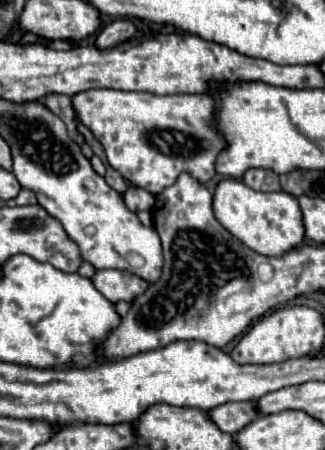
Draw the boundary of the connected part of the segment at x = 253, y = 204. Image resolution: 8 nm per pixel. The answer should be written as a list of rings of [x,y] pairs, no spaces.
[[[224,179],[218,183],[214,193],[214,215],[224,229],[260,255],[278,257],[304,241],[300,203],[294,195],[284,191],[262,193],[246,187],[242,181]]]

